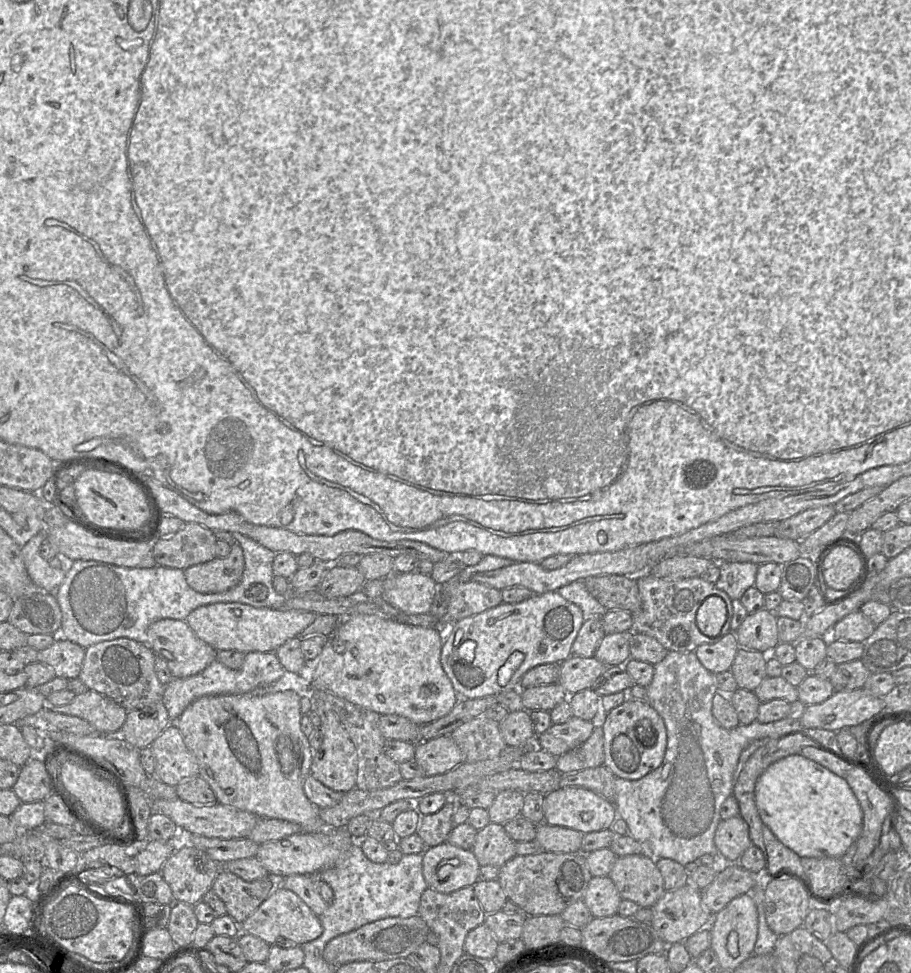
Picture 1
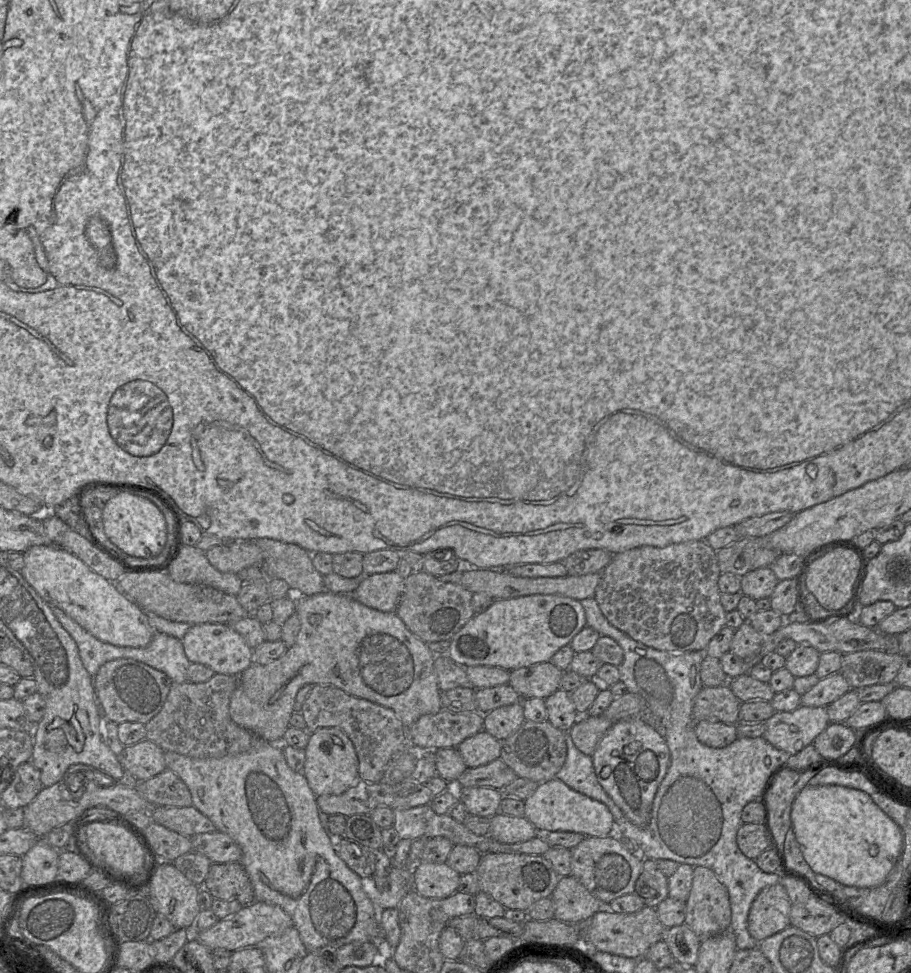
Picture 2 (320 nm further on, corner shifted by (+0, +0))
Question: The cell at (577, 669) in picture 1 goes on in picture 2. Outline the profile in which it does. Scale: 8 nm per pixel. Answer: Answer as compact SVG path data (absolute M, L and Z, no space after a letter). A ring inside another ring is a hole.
M550 661L510 671L509 685L522 697L547 698L560 688L563 671Z

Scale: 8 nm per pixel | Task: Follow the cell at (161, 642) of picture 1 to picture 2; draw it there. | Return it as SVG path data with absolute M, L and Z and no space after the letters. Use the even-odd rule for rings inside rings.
M56 545L32 546L23 553L24 566L19 571L25 581L51 607L62 609L70 618L97 639L117 646L146 647L155 630L145 611L125 596L114 582L107 580L90 569L81 559Z

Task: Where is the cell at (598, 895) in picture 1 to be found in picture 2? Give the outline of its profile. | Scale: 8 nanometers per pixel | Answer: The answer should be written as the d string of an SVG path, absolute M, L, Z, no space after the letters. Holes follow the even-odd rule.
M573 876L560 877L551 899L554 903L554 918L566 923L589 919L604 907Z

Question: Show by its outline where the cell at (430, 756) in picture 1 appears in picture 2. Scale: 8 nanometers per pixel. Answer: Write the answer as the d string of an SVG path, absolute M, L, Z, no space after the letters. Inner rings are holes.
M481 730L460 743L457 750L468 768L476 768L500 758L502 745L501 741Z

